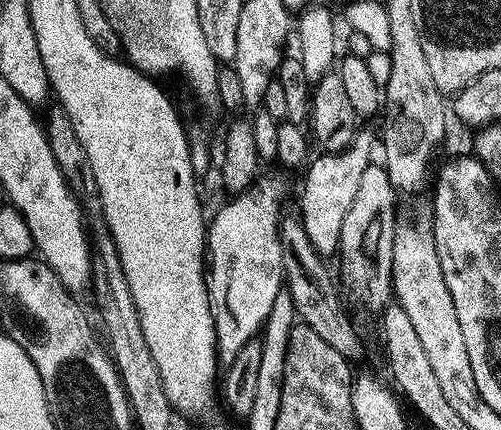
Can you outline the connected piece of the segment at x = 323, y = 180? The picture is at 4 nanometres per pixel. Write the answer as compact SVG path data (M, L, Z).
M370 131L364 132L363 135L362 132L355 134L354 142L347 151L319 154L319 159L315 163L313 160L305 172L307 175L306 184L302 187L300 220L315 253L323 260L329 261L333 255L335 258L339 254L344 221L352 210L352 204L356 202L356 193L360 190L364 173L372 165L373 159L370 158L374 155L374 143L376 147L375 132L374 135Z

